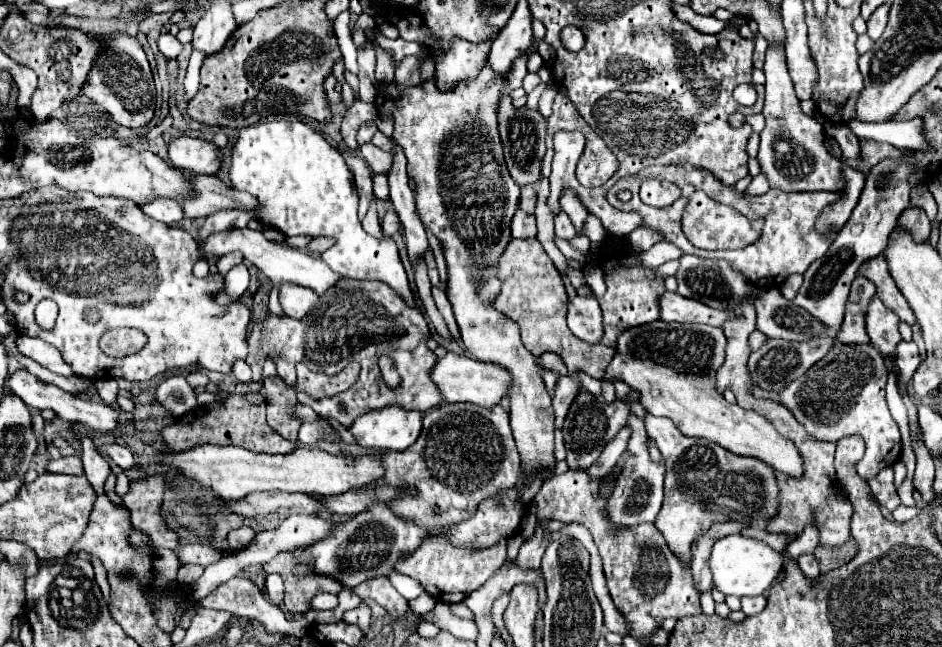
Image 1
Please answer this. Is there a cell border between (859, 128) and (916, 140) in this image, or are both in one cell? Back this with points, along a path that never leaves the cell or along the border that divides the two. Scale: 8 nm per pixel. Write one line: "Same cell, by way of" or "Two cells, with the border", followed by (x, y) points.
Same cell, by way of (887, 131)

